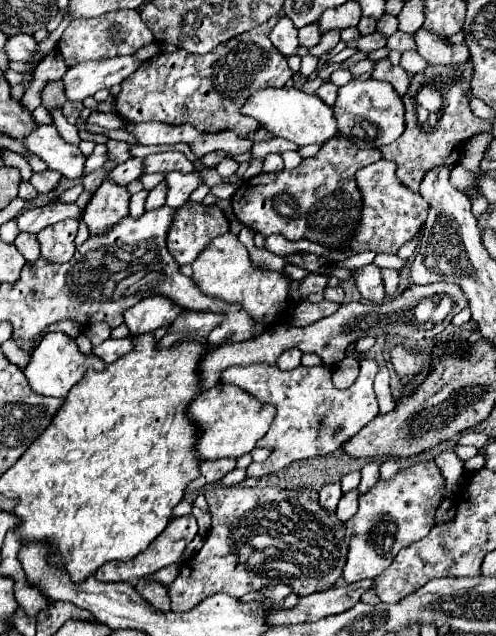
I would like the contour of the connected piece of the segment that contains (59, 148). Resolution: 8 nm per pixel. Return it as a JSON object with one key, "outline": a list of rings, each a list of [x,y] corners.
{"outline":[[[41,125],[29,137],[25,137],[23,145],[41,157],[49,169],[59,171],[67,179],[83,177],[85,155],[77,145],[69,145],[55,129],[55,125]]]}

